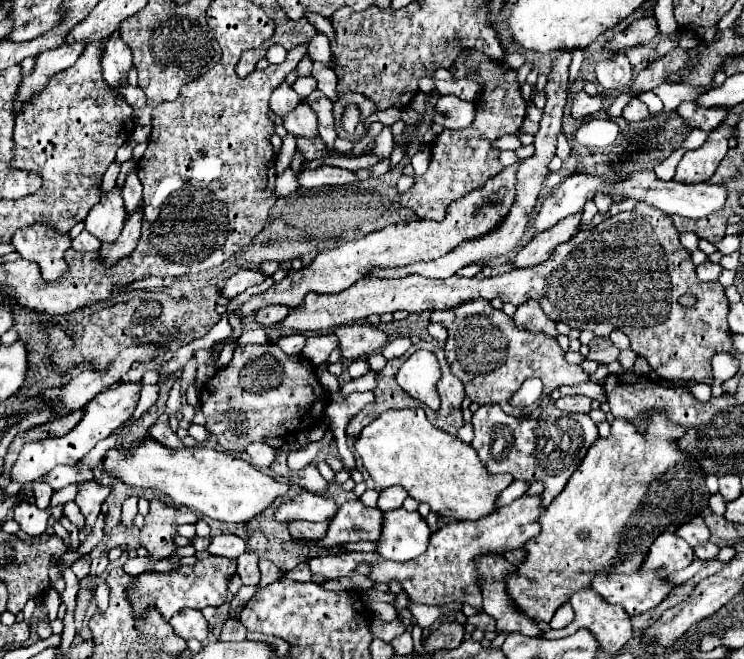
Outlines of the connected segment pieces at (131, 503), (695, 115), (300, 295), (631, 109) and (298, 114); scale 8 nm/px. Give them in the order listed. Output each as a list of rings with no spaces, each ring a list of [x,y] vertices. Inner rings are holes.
[[[131,496],[127,498],[122,506],[121,510],[121,525],[125,529],[130,529],[133,527],[133,520],[135,516],[138,514],[138,497]]]
[[[682,103],[678,107],[678,115],[690,125],[702,131],[714,131],[718,127],[718,123],[726,117],[726,109],[722,107],[712,107],[712,109],[704,109],[704,107],[696,107],[694,103]]]
[[[520,163],[504,167],[504,171],[500,171],[492,179],[488,179],[482,187],[478,187],[478,189],[470,191],[468,195],[464,195],[462,199],[456,199],[454,203],[450,203],[444,221],[418,219],[418,221],[408,221],[408,223],[396,223],[396,225],[388,225],[380,231],[374,231],[370,235],[364,235],[362,239],[348,241],[336,249],[322,251],[308,267],[304,267],[300,271],[288,271],[288,275],[282,281],[274,283],[268,291],[264,291],[260,295],[252,295],[250,301],[240,305],[238,315],[248,317],[248,315],[256,313],[260,307],[276,305],[276,303],[296,309],[298,305],[302,305],[302,301],[308,293],[344,291],[346,287],[354,285],[354,281],[358,281],[368,271],[368,267],[404,267],[414,261],[438,259],[440,255],[446,255],[450,249],[454,249],[462,241],[484,235],[486,231],[490,231],[492,227],[498,225],[498,221],[508,213],[508,207],[512,205],[512,197],[516,193],[518,165]],[[492,195],[498,197],[494,203],[490,203]]]
[[[630,99],[630,103],[622,111],[622,117],[632,123],[642,123],[650,119],[650,113],[648,113],[648,107],[640,99]]]
[[[300,101],[290,115],[284,119],[286,131],[290,131],[294,137],[304,137],[314,141],[318,137],[318,117],[316,111],[310,107],[308,101]]]

